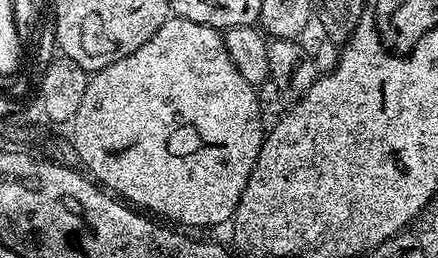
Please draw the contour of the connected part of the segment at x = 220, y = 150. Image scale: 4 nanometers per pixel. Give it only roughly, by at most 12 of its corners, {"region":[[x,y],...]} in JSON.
{"region":[[217,28],[89,78],[72,148],[184,229],[227,224],[266,128]]}

